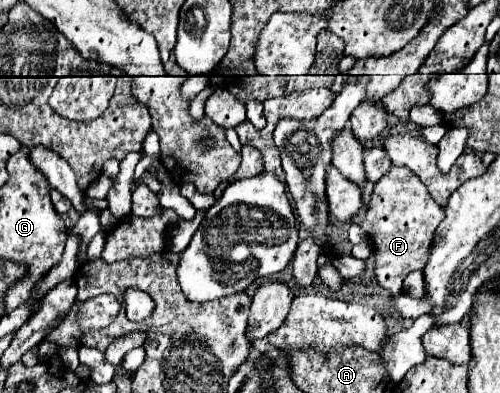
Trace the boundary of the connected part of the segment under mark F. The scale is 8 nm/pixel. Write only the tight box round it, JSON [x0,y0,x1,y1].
[361,166,445,294]

